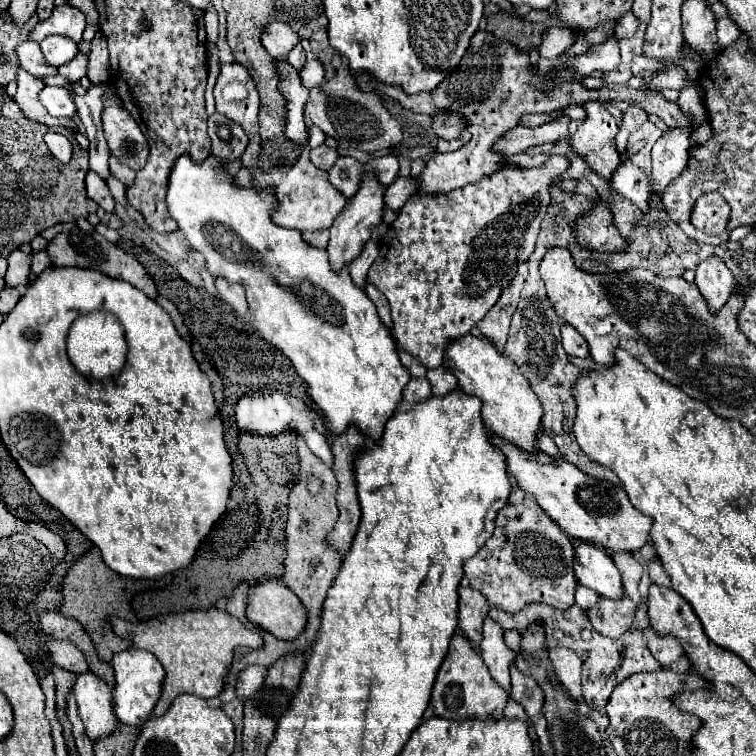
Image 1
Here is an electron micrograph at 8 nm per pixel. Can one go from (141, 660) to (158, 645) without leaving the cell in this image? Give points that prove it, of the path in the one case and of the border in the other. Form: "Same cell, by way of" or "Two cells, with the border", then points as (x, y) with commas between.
Two cells, with the border (133, 646), (145, 649), (152, 653), (152, 655), (155, 655), (156, 659), (162, 663), (166, 670), (161, 697), (158, 704), (154, 707), (153, 716)

